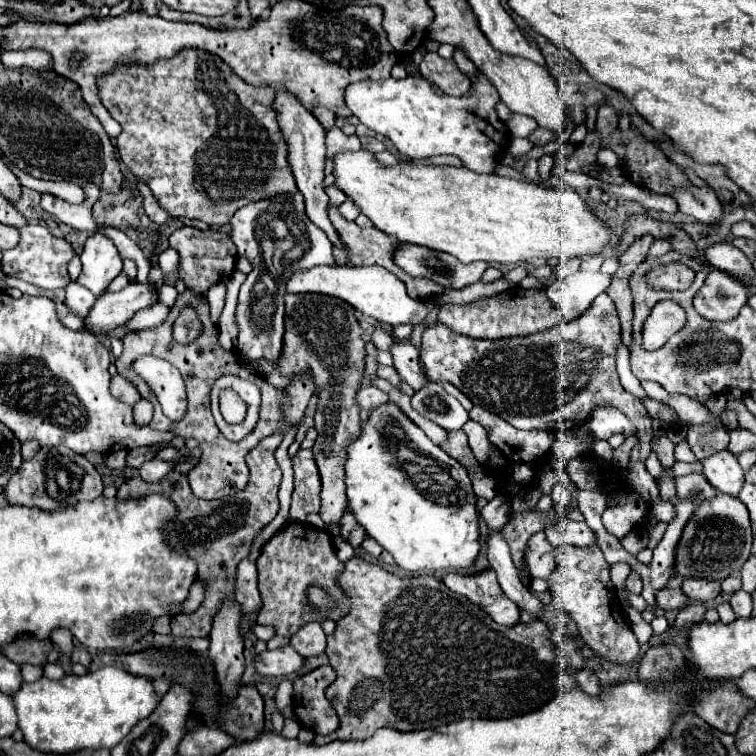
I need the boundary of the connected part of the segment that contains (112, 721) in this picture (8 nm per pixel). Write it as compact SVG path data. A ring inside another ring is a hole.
M105 666L95 672L87 672L85 676L63 676L61 680L49 680L49 678L39 678L37 682L23 682L17 692L11 694L17 718L19 718L19 730L23 732L23 740L31 744L31 748L39 748L39 752L77 752L77 750L99 750L99 748L115 748L135 726L139 720L147 718L159 698L153 692L151 680L133 676L121 668L115 666Z

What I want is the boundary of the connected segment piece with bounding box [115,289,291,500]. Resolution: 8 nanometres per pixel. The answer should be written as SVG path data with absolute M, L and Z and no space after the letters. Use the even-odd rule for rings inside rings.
M185 289L183 294L177 296L175 304L171 306L169 310L169 316L163 324L159 326L153 326L153 328L145 328L145 330L135 330L135 332L129 332L125 338L123 338L123 344L125 344L125 350L121 354L121 358L115 360L115 366L117 366L117 372L135 385L140 395L149 400L154 406L153 420L149 422L151 428L155 430L169 430L169 432L175 432L175 436L179 438L193 438L199 442L199 448L201 448L201 460L187 472L187 480L189 480L189 486L193 490L193 494L197 498L205 498L205 500L219 500L219 498L225 498L229 494L235 494L239 492L241 488L247 486L249 482L249 468L247 468L247 462L245 462L245 456L247 452L251 452L263 438L271 436L273 432L281 430L283 434L291 428L289 422L284 422L283 414L279 408L281 401L285 399L283 391L274 388L263 378L263 376L255 376L255 372L249 372L243 364L241 364L241 358L237 354L237 350L225 350L219 342L219 328L213 324L211 316L209 316L209 300L205 294L195 294L191 290ZM187 304L193 304L193 308L197 308L199 312L199 318L201 318L201 324L203 324L203 334L193 342L193 344L177 344L171 336L171 326L173 326L173 320L175 316L181 312L181 308L185 308ZM143 354L153 354L157 358L163 358L167 362L171 362L183 376L185 380L185 388L187 388L187 400L189 400L189 408L187 408L187 416L183 416L181 422L173 422L173 420L167 420L167 416L163 414L160 404L154 397L151 390L147 386L146 382L141 379L137 374L131 372L131 364L135 358L143 356ZM225 374L235 374L235 376L245 376L247 380L251 380L253 384L259 386L261 391L261 408L259 414L259 424L255 426L255 430L251 434L247 434L241 442L231 442L227 440L215 420L213 420L213 414L211 414L211 404L209 404L209 392L211 392L211 386L213 382L219 378L219 376L225 376Z

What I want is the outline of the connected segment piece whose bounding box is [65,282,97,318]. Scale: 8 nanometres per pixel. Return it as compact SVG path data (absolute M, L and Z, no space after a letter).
M71 282L65 290L67 290L67 306L75 314L79 314L81 318L85 318L87 312L89 312L89 308L95 304L97 298L91 296L91 292L87 292L81 284L75 284L75 282Z

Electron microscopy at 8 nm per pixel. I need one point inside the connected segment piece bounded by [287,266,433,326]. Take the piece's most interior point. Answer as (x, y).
(372, 290)

